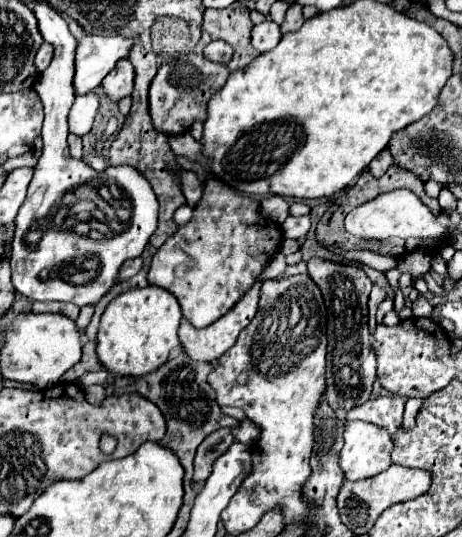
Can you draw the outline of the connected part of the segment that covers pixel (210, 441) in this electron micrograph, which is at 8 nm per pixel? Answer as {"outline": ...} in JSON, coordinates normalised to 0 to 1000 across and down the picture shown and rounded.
{"outline":[[[472,799],[463,803],[455,814],[446,814],[446,821],[437,821],[437,829],[424,840],[420,851],[420,896],[442,896],[455,885],[459,862],[502,829],[506,814],[502,803],[489,799]]]}

